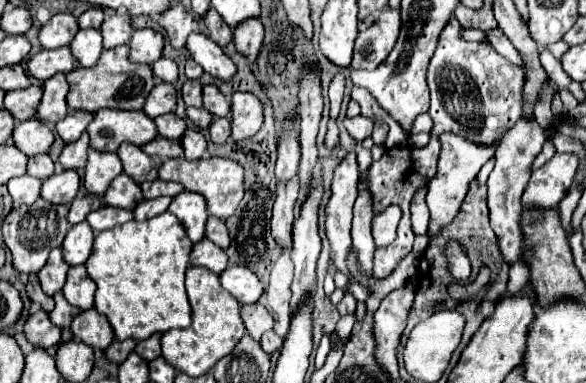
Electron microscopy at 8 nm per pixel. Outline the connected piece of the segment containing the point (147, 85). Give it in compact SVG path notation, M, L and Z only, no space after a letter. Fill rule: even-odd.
M122 44L112 50L104 50L94 68L76 68L66 74L70 92L68 106L82 112L98 112L100 108L118 108L118 110L142 110L146 96L154 88L152 68L146 64L134 64L128 60L128 44Z

